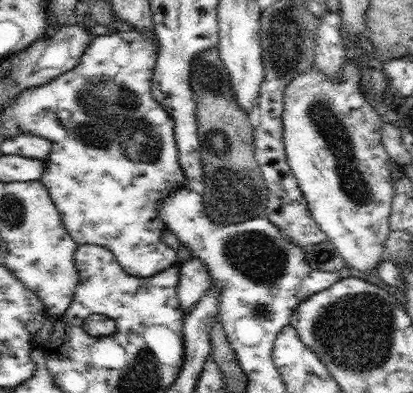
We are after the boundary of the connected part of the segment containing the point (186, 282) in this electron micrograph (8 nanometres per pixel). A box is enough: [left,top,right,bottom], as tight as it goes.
[177,257,212,315]

